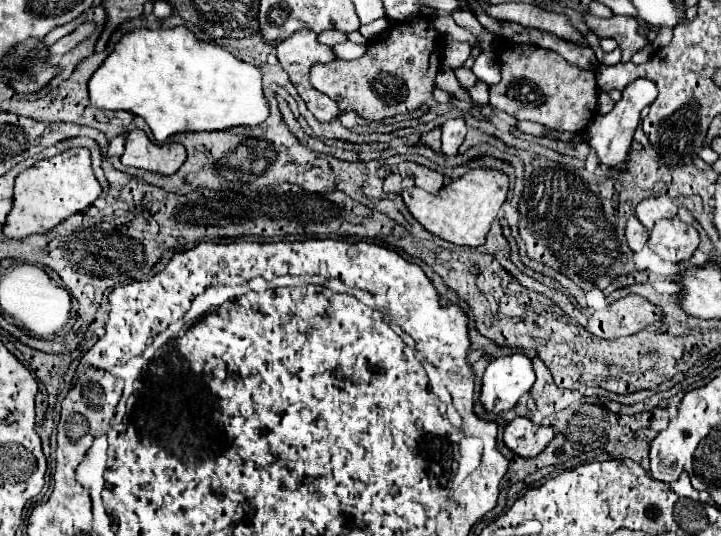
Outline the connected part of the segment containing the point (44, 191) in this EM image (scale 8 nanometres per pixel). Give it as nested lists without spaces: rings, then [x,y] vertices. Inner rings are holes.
[[[68,148],[58,156],[38,160],[34,166],[18,174],[14,206],[4,224],[4,234],[10,238],[26,238],[36,232],[46,232],[68,216],[86,210],[100,194],[102,186],[94,176],[88,148]]]

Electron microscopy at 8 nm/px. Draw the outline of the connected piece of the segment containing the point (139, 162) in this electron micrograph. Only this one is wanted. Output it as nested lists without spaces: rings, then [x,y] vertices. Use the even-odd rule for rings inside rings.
[[[136,128],[126,138],[126,150],[122,154],[122,164],[152,170],[160,174],[174,174],[186,160],[186,148],[180,142],[156,144],[144,130]]]

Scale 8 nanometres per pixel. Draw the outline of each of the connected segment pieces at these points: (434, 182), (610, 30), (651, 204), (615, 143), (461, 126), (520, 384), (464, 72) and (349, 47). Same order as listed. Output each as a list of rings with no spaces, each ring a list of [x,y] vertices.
[[[408,160],[400,162],[398,164],[398,172],[402,176],[412,176],[414,182],[416,182],[416,186],[424,188],[430,194],[436,194],[442,188],[442,184],[444,184],[444,174],[442,172],[426,168],[426,166],[416,164],[416,162],[408,162]]]
[[[584,16],[588,26],[596,36],[614,38],[622,48],[622,62],[628,62],[638,50],[650,44],[650,40],[640,32],[640,22],[632,16],[612,16],[608,20],[596,16]]]
[[[648,196],[636,206],[638,220],[650,230],[656,220],[660,218],[674,218],[678,212],[678,206],[668,196]]]
[[[636,78],[634,82],[630,82],[628,88],[622,90],[622,98],[616,102],[612,112],[608,112],[604,116],[596,116],[586,126],[586,142],[590,146],[594,146],[594,150],[596,150],[602,164],[606,164],[610,168],[622,168],[622,162],[626,160],[630,144],[632,144],[634,130],[636,130],[636,126],[640,122],[640,112],[644,110],[644,106],[650,106],[654,100],[656,100],[654,82],[650,82],[646,78]]]
[[[460,116],[460,118],[454,118],[454,120],[448,120],[444,126],[442,126],[442,152],[446,156],[452,156],[458,152],[458,146],[462,144],[464,136],[466,136],[466,120]]]
[[[510,354],[492,358],[484,378],[482,378],[482,396],[480,402],[488,412],[500,414],[516,406],[518,398],[526,394],[536,380],[532,360],[522,354]]]
[[[460,67],[454,70],[459,83],[464,87],[474,86],[477,78],[470,69]]]
[[[346,41],[342,44],[333,46],[333,50],[337,56],[337,59],[349,61],[360,58],[366,53],[368,44],[355,44],[350,41]]]

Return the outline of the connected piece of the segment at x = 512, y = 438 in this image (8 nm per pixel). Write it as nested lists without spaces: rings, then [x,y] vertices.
[[[518,416],[504,428],[504,444],[518,456],[538,456],[556,436],[554,426],[536,426],[530,418]]]

